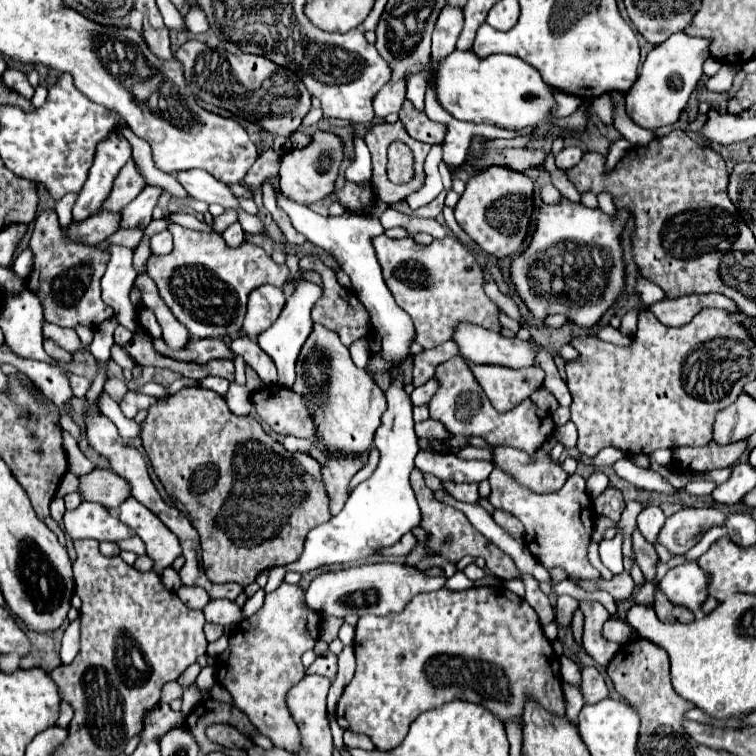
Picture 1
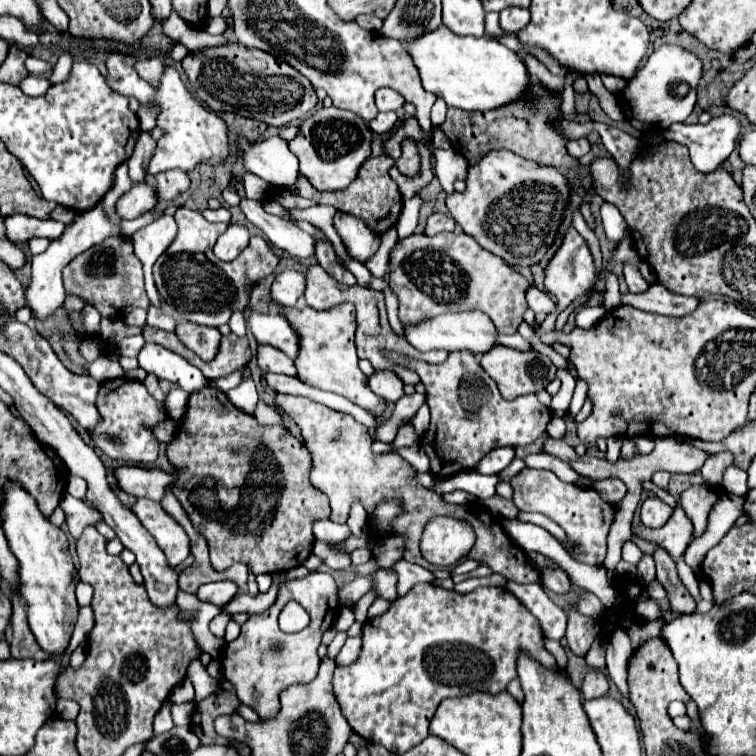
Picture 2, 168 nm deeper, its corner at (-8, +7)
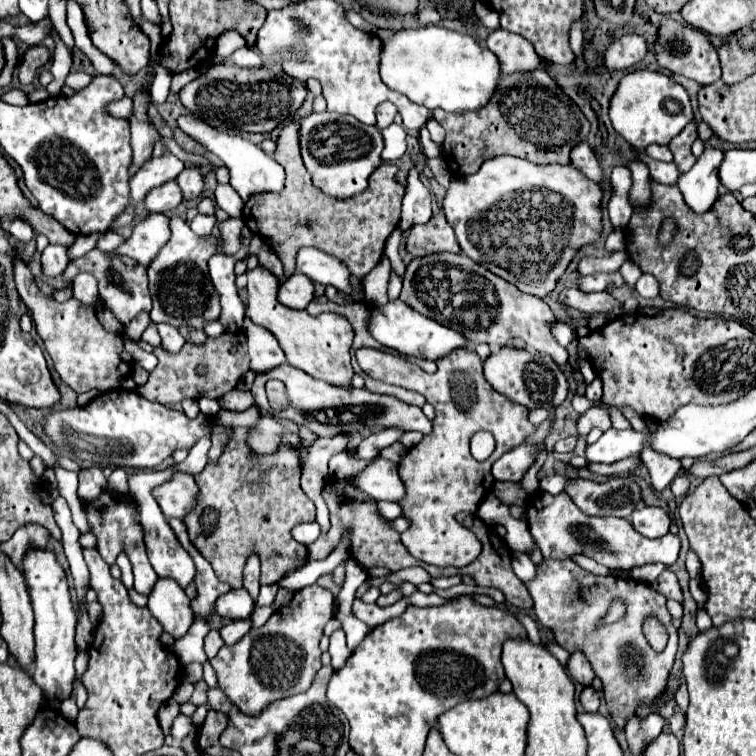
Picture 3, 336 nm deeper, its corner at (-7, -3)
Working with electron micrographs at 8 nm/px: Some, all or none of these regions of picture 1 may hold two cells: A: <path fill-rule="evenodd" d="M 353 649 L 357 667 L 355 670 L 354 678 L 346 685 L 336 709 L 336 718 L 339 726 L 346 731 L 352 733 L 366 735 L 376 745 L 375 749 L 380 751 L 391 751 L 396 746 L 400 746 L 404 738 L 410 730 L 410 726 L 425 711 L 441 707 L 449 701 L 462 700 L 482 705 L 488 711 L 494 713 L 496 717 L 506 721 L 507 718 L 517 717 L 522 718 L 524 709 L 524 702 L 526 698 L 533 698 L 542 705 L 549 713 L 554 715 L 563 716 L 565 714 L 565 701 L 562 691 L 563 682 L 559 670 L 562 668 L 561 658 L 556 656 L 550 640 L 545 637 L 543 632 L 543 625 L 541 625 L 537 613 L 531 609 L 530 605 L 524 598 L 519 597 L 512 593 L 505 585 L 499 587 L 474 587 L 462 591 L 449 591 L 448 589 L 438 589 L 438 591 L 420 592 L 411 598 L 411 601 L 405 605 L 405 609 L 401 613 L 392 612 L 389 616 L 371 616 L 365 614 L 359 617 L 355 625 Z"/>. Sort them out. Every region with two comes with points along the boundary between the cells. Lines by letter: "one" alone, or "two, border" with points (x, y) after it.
A: one

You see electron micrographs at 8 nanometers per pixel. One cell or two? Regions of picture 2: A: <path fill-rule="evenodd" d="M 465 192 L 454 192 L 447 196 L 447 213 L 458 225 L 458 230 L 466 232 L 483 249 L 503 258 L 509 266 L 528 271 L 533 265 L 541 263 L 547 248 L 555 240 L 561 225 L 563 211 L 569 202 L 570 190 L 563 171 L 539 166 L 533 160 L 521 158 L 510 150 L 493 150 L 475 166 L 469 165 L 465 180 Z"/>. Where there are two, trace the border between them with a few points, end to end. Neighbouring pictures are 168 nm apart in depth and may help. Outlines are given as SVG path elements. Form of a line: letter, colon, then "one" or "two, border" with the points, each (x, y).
A: one

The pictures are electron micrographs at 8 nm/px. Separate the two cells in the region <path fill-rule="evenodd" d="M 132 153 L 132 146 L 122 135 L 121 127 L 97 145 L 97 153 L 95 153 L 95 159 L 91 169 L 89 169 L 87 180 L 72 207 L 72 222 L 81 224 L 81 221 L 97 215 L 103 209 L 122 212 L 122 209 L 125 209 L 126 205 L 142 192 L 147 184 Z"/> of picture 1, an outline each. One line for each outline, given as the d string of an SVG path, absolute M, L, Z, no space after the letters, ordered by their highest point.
M121 127L97 145L97 153L87 180L72 207L72 222L81 224L81 221L103 210L103 204L112 191L118 172L133 158L132 153L132 146L122 135Z
M134 158L129 159L118 172L112 191L106 198L105 204L103 204L103 209L122 212L122 209L125 209L126 205L131 203L142 192L145 185L147 184L144 176L136 165Z

